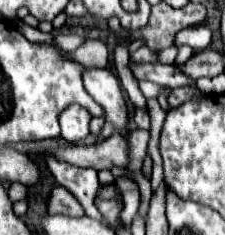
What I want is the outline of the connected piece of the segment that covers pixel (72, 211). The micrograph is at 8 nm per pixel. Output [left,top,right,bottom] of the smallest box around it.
[47,186,83,216]

